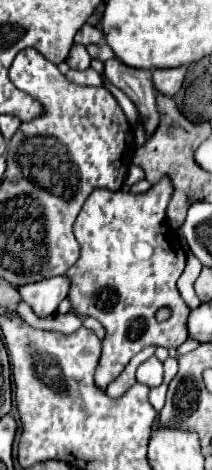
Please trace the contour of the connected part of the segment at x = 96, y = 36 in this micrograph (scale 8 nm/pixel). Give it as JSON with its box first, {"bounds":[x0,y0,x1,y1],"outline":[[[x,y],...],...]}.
{"bounds":[74,23,102,45],"outline":[[[88,23],[84,27],[80,27],[80,31],[74,37],[74,43],[80,43],[80,45],[90,45],[90,43],[98,43],[98,41],[102,41],[100,29],[92,27]]]}

